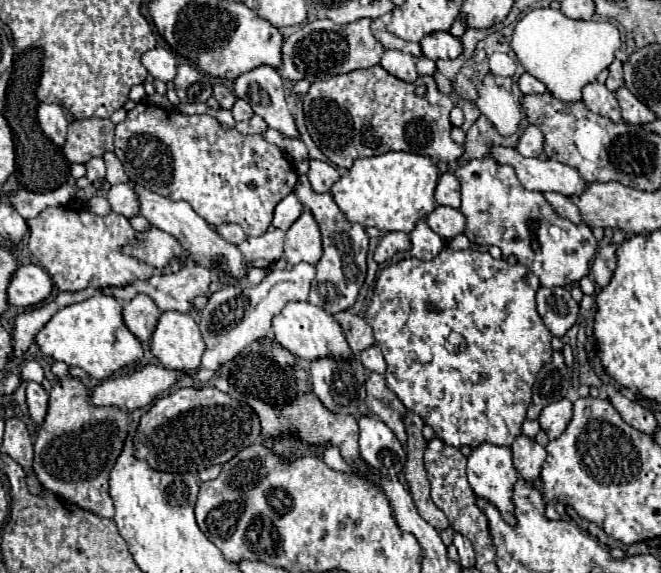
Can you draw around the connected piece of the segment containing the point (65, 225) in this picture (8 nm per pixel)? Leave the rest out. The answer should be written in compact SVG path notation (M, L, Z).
M47 207L35 219L27 221L31 237L29 251L39 261L39 265L51 275L57 291L83 291L87 287L107 289L107 287L127 287L135 281L147 281L155 275L177 273L183 265L183 257L175 257L167 267L153 267L137 257L125 255L121 249L125 245L137 243L137 231L131 223L115 213L99 217L91 211L73 211L67 207Z

